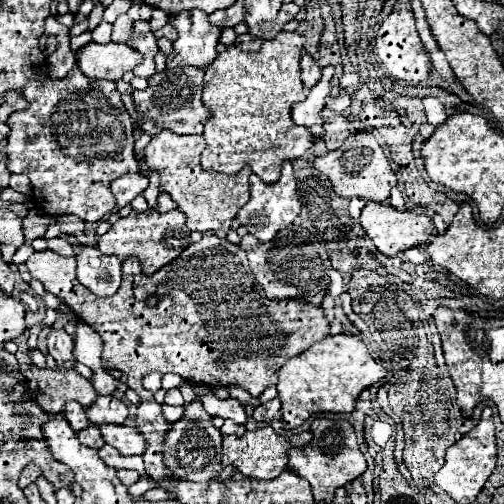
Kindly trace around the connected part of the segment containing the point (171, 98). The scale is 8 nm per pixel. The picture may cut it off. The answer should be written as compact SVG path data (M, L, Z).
M183 66L175 70L163 70L149 78L147 90L133 92L133 102L143 116L141 124L147 134L157 134L159 130L173 130L175 134L203 134L203 126L209 120L209 108L201 100L203 70L193 66Z

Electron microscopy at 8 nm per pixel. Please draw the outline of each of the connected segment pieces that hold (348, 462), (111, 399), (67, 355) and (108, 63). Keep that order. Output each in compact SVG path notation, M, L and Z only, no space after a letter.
M315 418L311 424L313 440L305 448L291 448L289 454L289 470L297 476L309 480L315 502L331 502L335 490L353 482L367 470L367 462L357 446L357 438L353 426L347 420L329 420Z
M97 396L97 400L85 408L87 418L93 424L123 424L127 418L127 406L115 396Z
M49 328L47 334L47 346L49 346L49 354L59 362L61 370L73 368L73 338L63 330L63 328Z
M91 42L77 52L77 64L89 78L121 80L121 76L143 62L143 54L127 44Z

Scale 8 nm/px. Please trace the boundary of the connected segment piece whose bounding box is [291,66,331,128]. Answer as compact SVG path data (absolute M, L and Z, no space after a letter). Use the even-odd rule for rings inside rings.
M331 66L323 68L323 78L311 88L309 96L303 102L299 102L297 106L293 106L291 116L293 116L295 124L307 126L307 128L321 128L323 126L321 110L325 106L325 98L329 94L329 90L331 90L329 80L331 80Z

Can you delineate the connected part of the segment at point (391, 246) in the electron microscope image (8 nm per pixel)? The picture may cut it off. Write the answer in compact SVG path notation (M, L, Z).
M367 202L365 208L361 210L359 218L361 218L359 220L361 228L373 240L375 248L389 256L395 256L407 248L425 244L433 234L433 222L427 214L415 212L415 210L397 210L397 208L389 206L387 202Z

